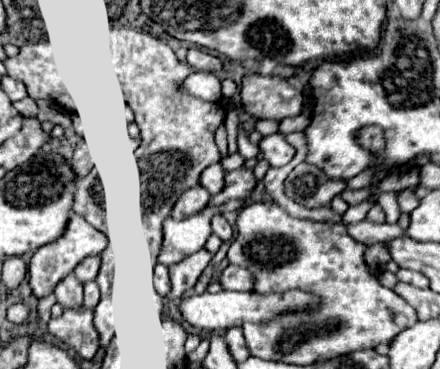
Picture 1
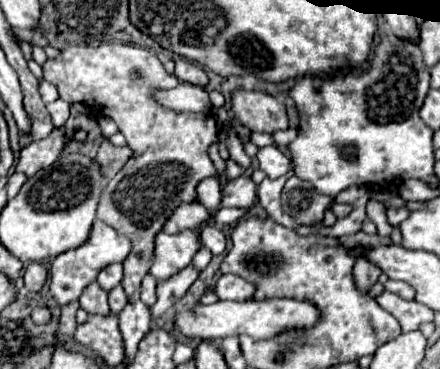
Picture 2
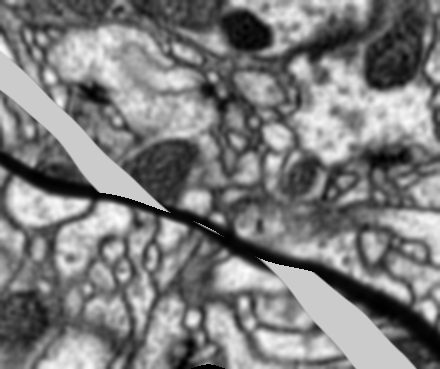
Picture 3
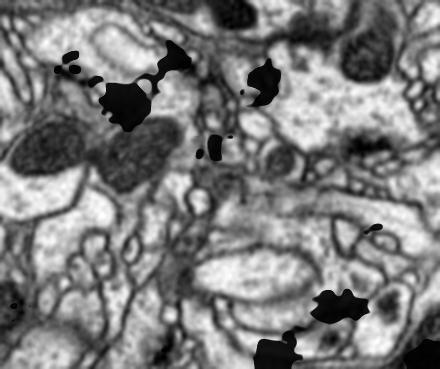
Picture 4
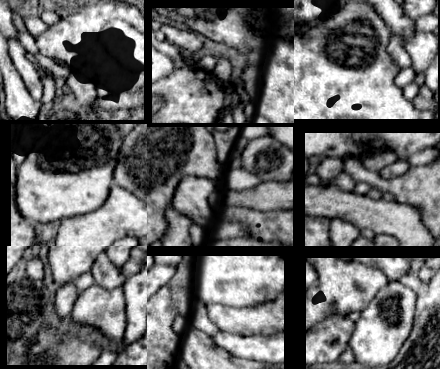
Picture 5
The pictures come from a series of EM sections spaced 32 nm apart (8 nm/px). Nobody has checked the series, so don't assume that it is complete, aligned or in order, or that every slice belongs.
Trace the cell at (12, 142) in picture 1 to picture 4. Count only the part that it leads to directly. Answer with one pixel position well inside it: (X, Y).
(9, 129)

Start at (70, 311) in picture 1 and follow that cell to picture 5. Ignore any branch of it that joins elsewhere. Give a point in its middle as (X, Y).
(103, 308)

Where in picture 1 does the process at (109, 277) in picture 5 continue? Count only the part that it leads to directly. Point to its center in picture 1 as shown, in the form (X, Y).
(70, 292)

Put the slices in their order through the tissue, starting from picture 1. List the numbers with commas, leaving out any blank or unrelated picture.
1, 2, 3, 4, 5

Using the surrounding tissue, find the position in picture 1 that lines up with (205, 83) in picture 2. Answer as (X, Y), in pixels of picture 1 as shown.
(218, 70)

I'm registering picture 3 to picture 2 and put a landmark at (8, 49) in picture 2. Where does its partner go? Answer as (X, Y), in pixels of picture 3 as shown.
(8, 31)

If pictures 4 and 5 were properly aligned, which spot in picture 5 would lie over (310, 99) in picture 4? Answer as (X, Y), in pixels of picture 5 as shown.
(294, 85)

